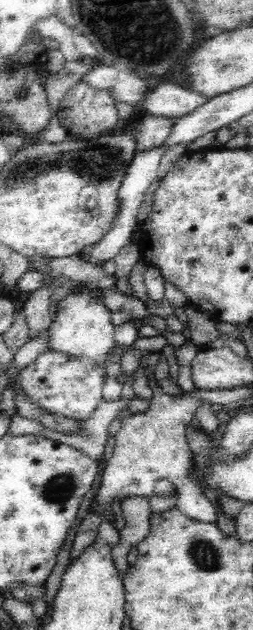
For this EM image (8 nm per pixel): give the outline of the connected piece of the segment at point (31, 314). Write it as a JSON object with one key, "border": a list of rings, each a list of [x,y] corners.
{"border":[[[46,286],[29,293],[29,297],[22,306],[28,322],[29,338],[37,338],[41,331],[49,329],[53,319],[50,313],[50,299],[52,299],[52,290]]]}

